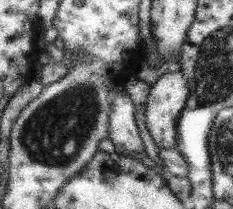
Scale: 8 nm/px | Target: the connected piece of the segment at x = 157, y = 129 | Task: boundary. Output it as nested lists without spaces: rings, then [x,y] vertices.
[[[178,68],[161,75],[146,89],[145,126],[158,149],[176,145],[176,124],[189,94],[185,76]]]

